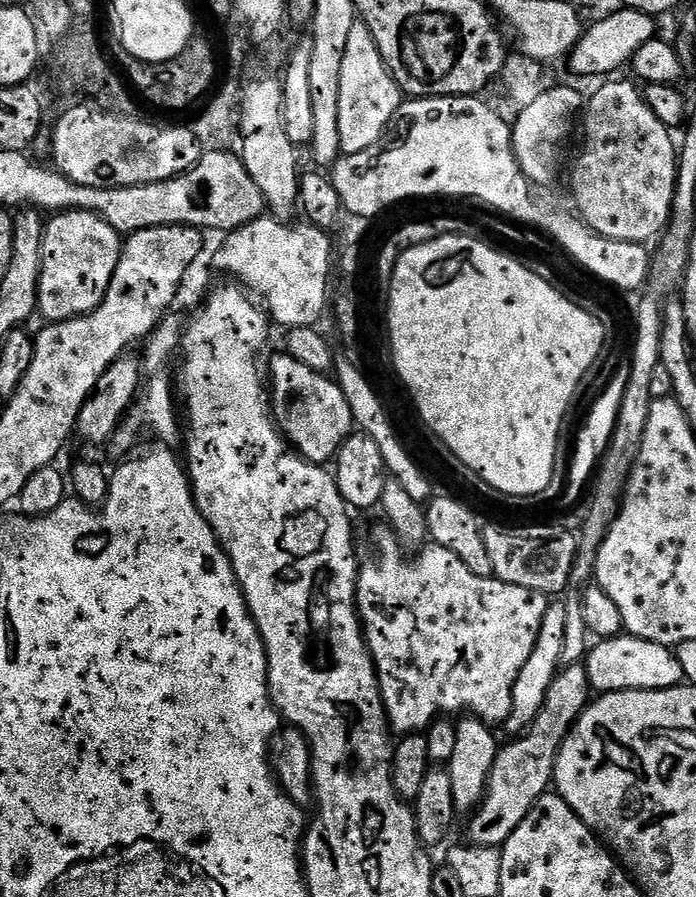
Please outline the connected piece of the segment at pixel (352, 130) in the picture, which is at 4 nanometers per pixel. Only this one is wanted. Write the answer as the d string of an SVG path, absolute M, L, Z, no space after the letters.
M357 22L350 29L350 38L346 45L346 54L342 61L342 87L338 97L338 134L342 134L341 153L345 156L358 154L358 150L366 150L382 138L388 124L394 118L402 103L402 89L396 79L390 74L378 46L374 42L374 34L362 22Z

